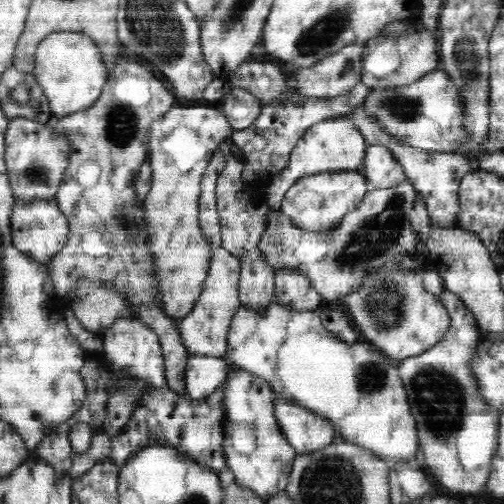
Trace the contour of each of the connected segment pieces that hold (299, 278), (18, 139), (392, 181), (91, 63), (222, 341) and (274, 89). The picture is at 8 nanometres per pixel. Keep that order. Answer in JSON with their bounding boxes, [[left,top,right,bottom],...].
[[275,267,323,310],[5,117,70,201],[360,143,408,191],[33,33,108,118],[177,241,241,358],[228,60,286,107]]

